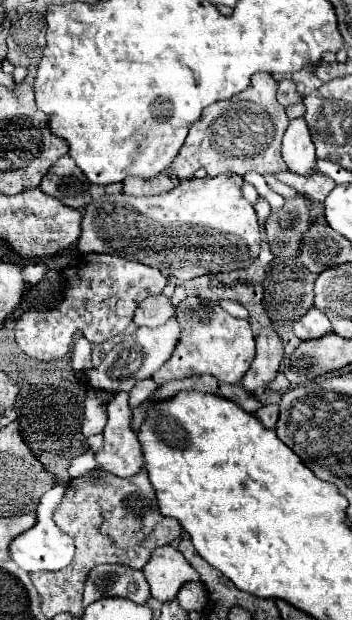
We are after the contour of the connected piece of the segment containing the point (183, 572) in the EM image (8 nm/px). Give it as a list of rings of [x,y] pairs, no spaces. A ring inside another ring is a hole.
[[[173,546],[157,548],[151,560],[145,564],[143,572],[151,586],[151,596],[163,604],[169,604],[171,600],[175,600],[183,584],[199,582],[197,570]]]

